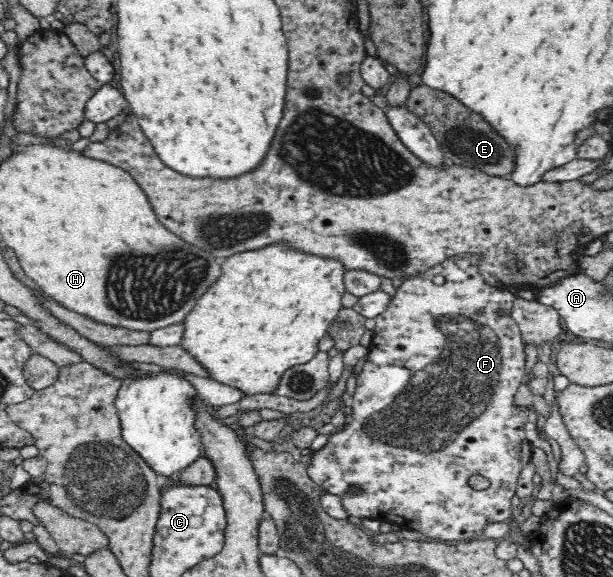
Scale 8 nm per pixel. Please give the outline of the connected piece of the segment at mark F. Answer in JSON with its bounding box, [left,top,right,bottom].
[307,254,534,541]

